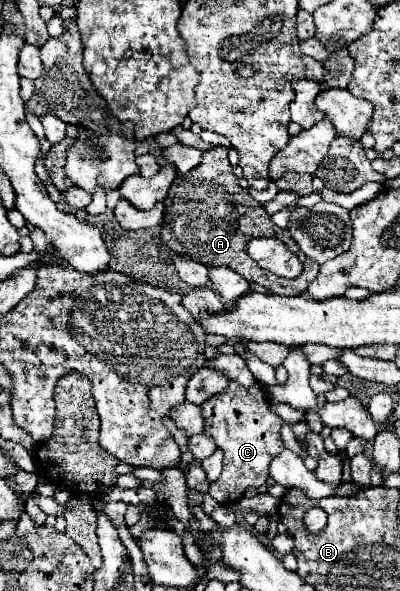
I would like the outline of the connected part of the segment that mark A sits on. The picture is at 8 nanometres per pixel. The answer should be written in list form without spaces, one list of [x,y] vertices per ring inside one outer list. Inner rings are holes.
[[[215,146],[203,152],[203,162],[187,174],[179,174],[169,188],[165,198],[165,220],[159,226],[163,242],[175,254],[189,254],[197,262],[209,266],[229,266],[231,270],[239,272],[245,280],[257,282],[259,286],[267,288],[275,294],[285,296],[299,296],[307,290],[311,280],[319,272],[319,264],[309,260],[303,252],[299,252],[299,260],[303,262],[303,274],[299,278],[287,280],[273,276],[265,270],[259,270],[251,258],[247,258],[247,242],[253,238],[279,238],[283,244],[291,246],[291,234],[287,230],[277,228],[269,214],[257,204],[237,182],[233,174],[233,166],[227,158],[227,148]]]

